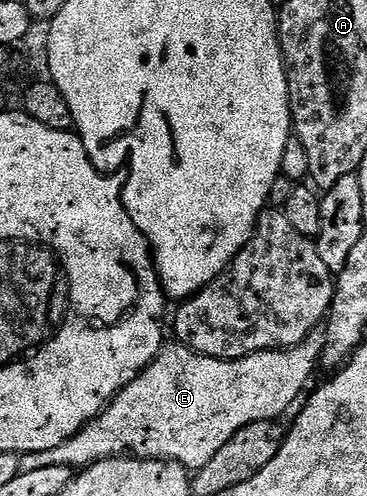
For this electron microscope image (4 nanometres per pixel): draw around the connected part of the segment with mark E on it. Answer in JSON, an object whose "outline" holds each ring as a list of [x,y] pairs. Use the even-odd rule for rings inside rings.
{"outline":[[[315,328],[302,343],[293,348],[275,348],[265,352],[255,352],[237,360],[219,360],[195,352],[193,348],[179,342],[165,343],[160,353],[107,404],[74,438],[62,442],[49,452],[29,452],[20,456],[21,472],[42,470],[42,466],[62,466],[73,470],[83,470],[89,464],[108,460],[111,456],[129,455],[142,460],[173,460],[184,468],[195,470],[206,466],[242,426],[254,422],[281,419],[283,412],[293,411],[292,403],[305,395],[304,387],[315,374],[324,349],[324,328]]]}

